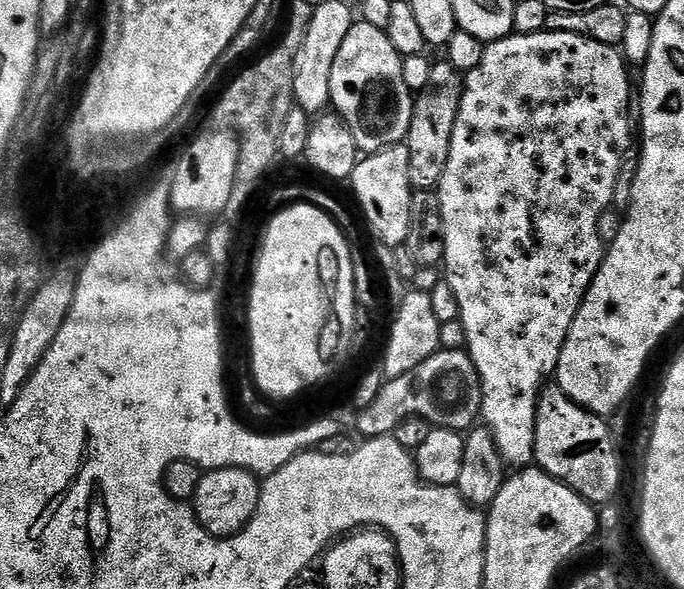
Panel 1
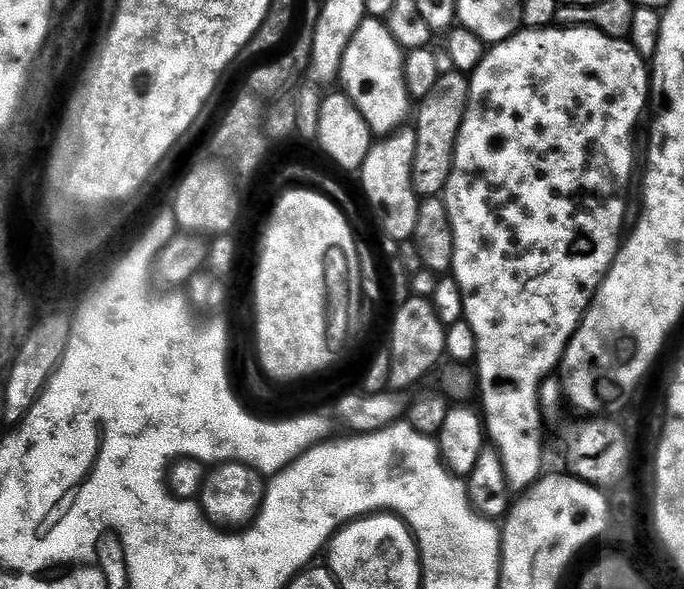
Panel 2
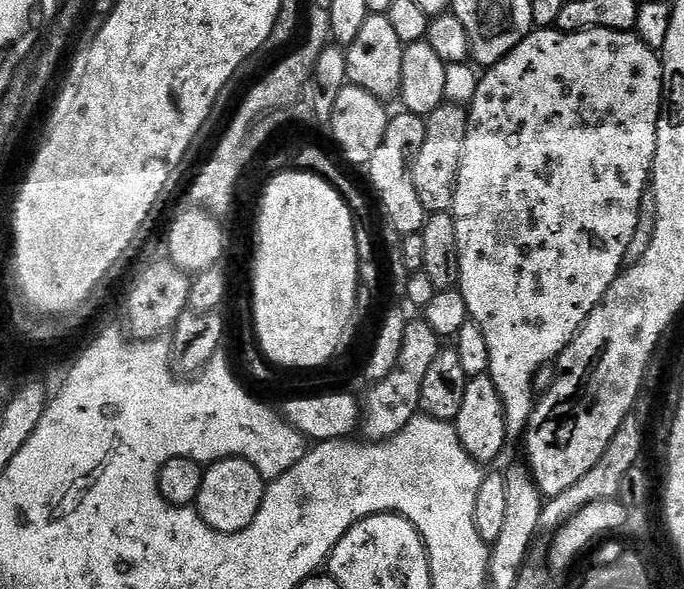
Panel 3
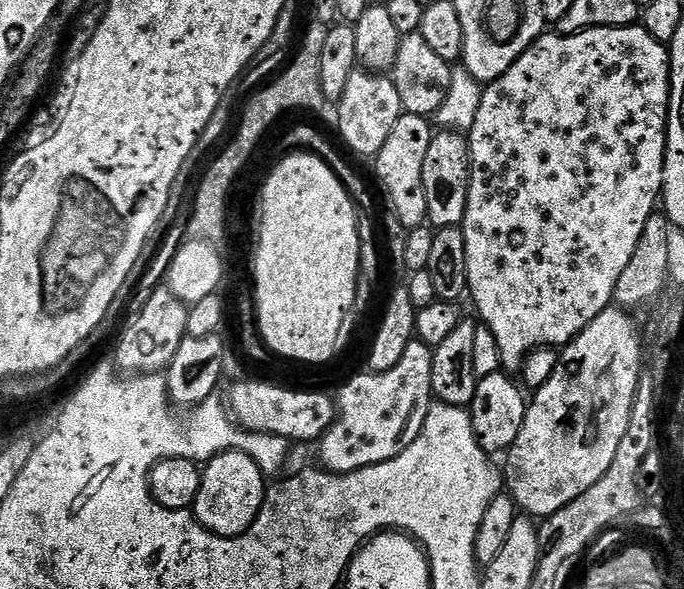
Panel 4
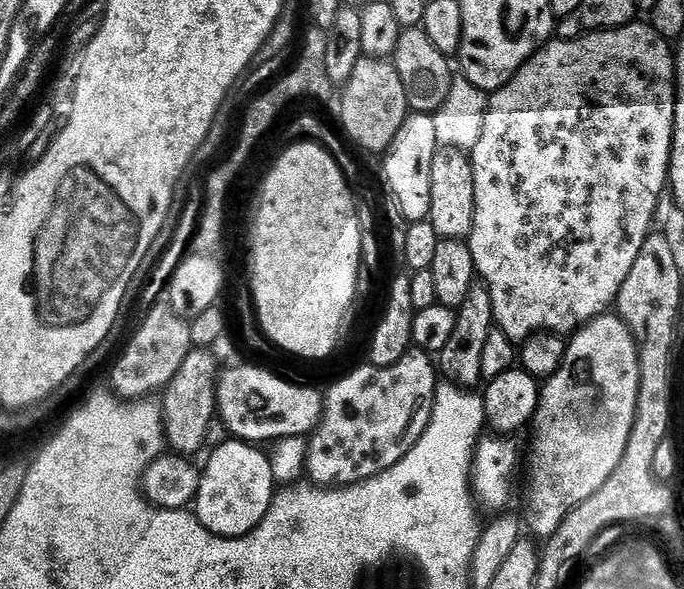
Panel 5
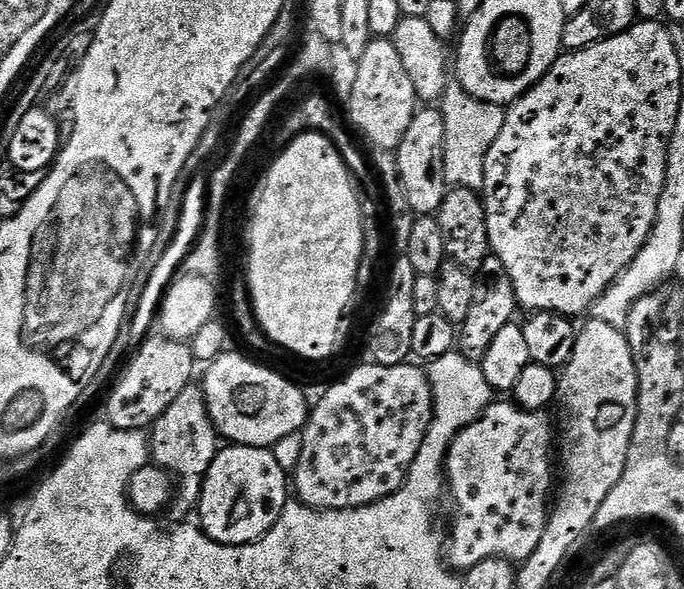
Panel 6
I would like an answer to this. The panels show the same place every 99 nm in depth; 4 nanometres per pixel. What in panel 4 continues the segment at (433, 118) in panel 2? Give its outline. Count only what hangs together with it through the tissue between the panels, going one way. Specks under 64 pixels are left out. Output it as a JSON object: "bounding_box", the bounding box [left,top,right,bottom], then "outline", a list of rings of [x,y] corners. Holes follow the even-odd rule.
{"bounding_box":[422,130,472,229],"outline":[[[440,130],[433,135],[430,150],[426,150],[426,163],[422,165],[422,186],[426,190],[427,223],[433,229],[459,228],[464,223],[468,205],[468,186],[472,182],[472,156],[468,152],[468,137],[460,130]]]}

